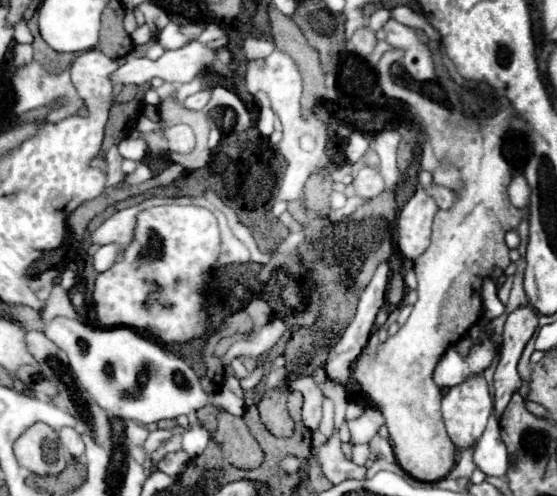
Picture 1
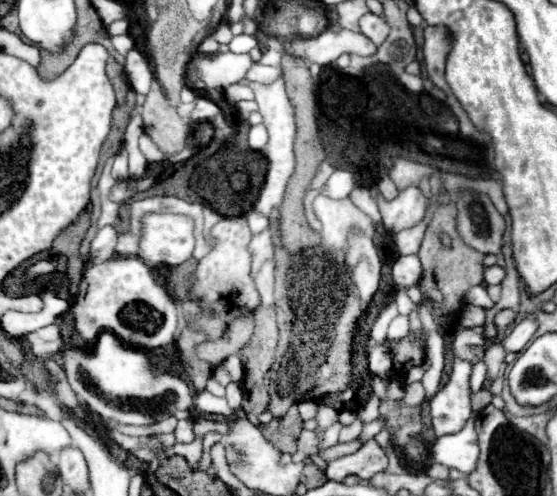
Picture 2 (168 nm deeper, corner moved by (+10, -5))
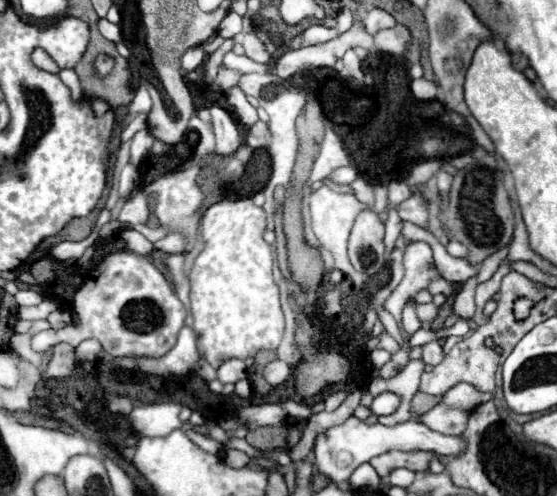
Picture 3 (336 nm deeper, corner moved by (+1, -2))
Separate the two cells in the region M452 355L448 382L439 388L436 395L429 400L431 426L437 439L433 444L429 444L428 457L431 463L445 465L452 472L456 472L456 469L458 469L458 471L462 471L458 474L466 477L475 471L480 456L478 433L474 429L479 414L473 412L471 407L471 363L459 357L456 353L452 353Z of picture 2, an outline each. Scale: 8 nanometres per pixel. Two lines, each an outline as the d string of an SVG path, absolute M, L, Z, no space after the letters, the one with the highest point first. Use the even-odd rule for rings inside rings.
M452 353L448 382L429 400L430 421L437 437L458 433L473 415L469 361Z
M473 412L466 426L450 435L437 437L433 444L429 444L428 457L431 463L438 463L449 467L452 472L459 472L463 476L475 471L480 456L478 433L474 429L477 412Z

